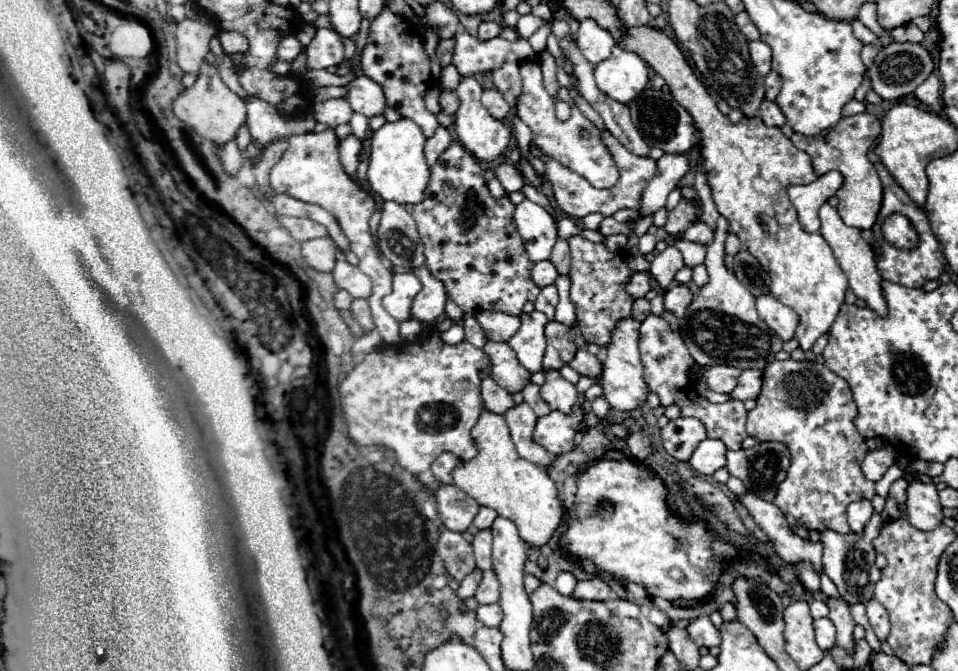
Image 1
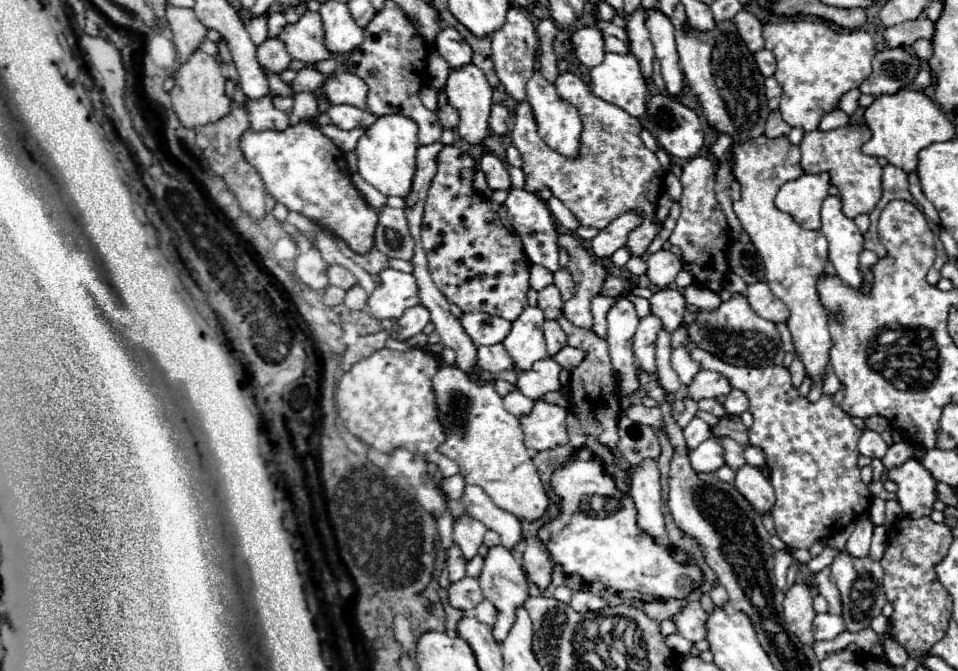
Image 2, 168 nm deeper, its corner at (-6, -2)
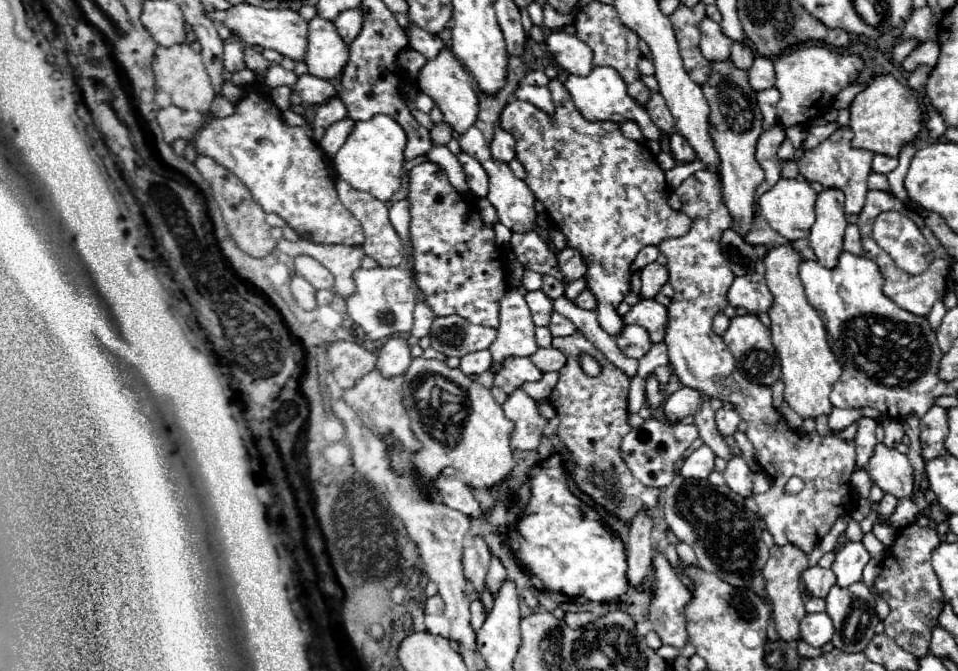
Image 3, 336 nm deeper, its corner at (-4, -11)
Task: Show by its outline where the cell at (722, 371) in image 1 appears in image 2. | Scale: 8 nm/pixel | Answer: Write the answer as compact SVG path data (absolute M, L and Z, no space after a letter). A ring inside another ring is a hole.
M701 370L691 384L685 386L685 396L691 398L693 402L699 402L703 398L719 398L731 392L731 384L727 382L725 376L709 370Z

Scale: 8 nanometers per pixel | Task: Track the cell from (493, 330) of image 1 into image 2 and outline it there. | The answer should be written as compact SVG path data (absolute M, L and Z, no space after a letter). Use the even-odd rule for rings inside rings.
M465 312L461 314L459 322L463 324L463 330L471 336L475 346L489 346L503 342L511 330L511 322L481 312Z

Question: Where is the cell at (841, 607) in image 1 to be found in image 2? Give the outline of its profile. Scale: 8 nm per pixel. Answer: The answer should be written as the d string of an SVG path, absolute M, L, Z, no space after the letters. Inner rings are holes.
M823 568L821 572L815 574L815 582L817 582L817 590L819 594L829 602L829 612L831 614L841 614L841 600L839 600L839 590L835 586L835 580L831 576L831 568Z

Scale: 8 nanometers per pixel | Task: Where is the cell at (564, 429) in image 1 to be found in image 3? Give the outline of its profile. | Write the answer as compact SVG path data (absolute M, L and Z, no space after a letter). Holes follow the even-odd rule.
M517 389L503 403L503 411L515 423L511 437L513 449L535 451L541 445L543 429L547 427L547 419L539 415L535 399L531 399L523 389Z

